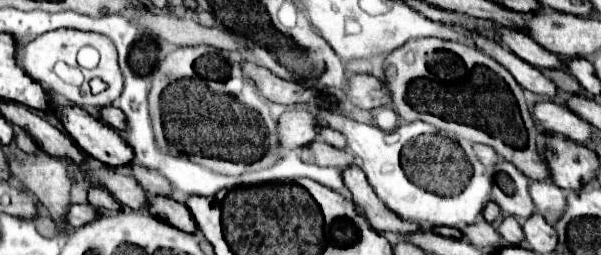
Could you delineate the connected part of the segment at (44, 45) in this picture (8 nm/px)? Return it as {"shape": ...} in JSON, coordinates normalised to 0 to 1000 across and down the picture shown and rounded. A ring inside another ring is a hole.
{"shape":[[[125,114],[82,122],[75,137],[62,145],[58,161],[52,161],[48,176],[35,184],[32,247],[78,357],[88,357],[88,365],[111,380],[115,396],[121,396],[125,412],[131,412],[135,427],[145,427],[151,451],[161,451],[161,459],[165,459],[165,435],[175,412],[185,412],[205,357],[205,302],[201,302],[201,278],[195,255],[195,192],[191,192],[188,161],[168,129],[141,129],[141,122],[125,122]],[[145,176],[158,184],[168,216],[168,239],[158,271],[138,271],[128,247],[131,192],[145,184]],[[161,302],[165,302],[165,318],[175,325],[175,349],[165,365],[155,365],[148,325]]]}

